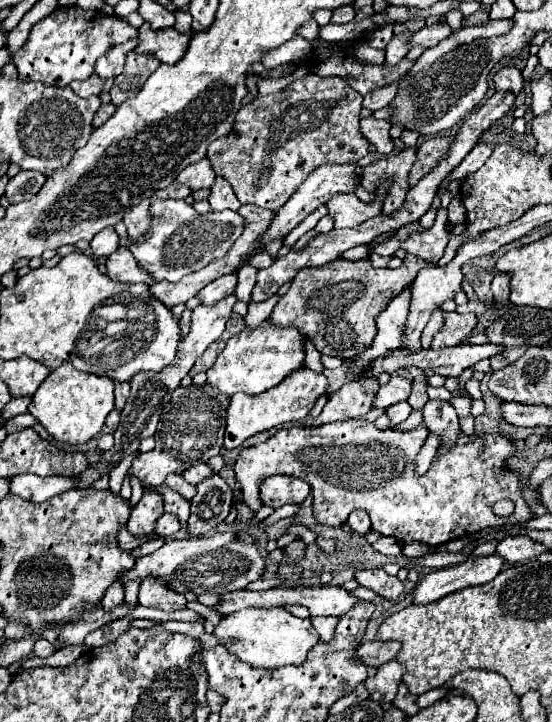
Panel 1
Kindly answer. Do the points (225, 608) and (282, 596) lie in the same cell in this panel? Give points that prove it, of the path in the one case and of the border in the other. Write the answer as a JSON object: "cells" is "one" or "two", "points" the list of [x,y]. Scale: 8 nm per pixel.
{"cells":"one","points":[[253,599]]}

